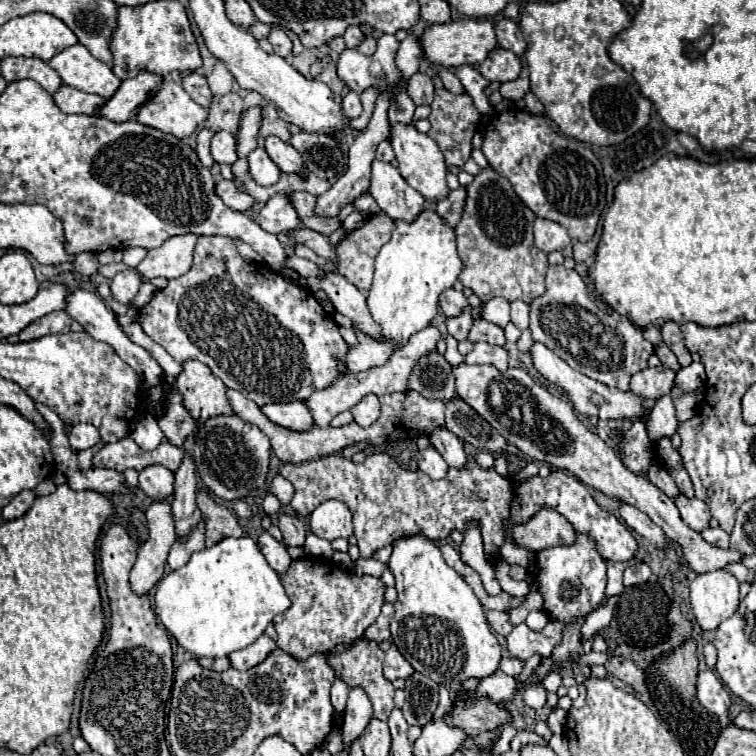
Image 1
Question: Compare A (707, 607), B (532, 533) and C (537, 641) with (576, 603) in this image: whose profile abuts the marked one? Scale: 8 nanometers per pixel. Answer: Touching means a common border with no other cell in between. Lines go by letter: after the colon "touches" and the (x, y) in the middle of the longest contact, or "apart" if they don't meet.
A: apart
B: touches (558, 545)
C: touches (558, 621)

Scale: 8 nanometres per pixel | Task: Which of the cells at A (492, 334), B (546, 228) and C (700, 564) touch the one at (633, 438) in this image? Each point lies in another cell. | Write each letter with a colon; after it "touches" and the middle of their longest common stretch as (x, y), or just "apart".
A: apart
B: apart
C: touches (626, 466)

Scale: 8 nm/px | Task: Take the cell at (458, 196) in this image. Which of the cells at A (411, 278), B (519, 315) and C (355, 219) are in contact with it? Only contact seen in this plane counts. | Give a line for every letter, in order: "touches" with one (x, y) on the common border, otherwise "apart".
A: touches (442, 217)
B: apart
C: apart

